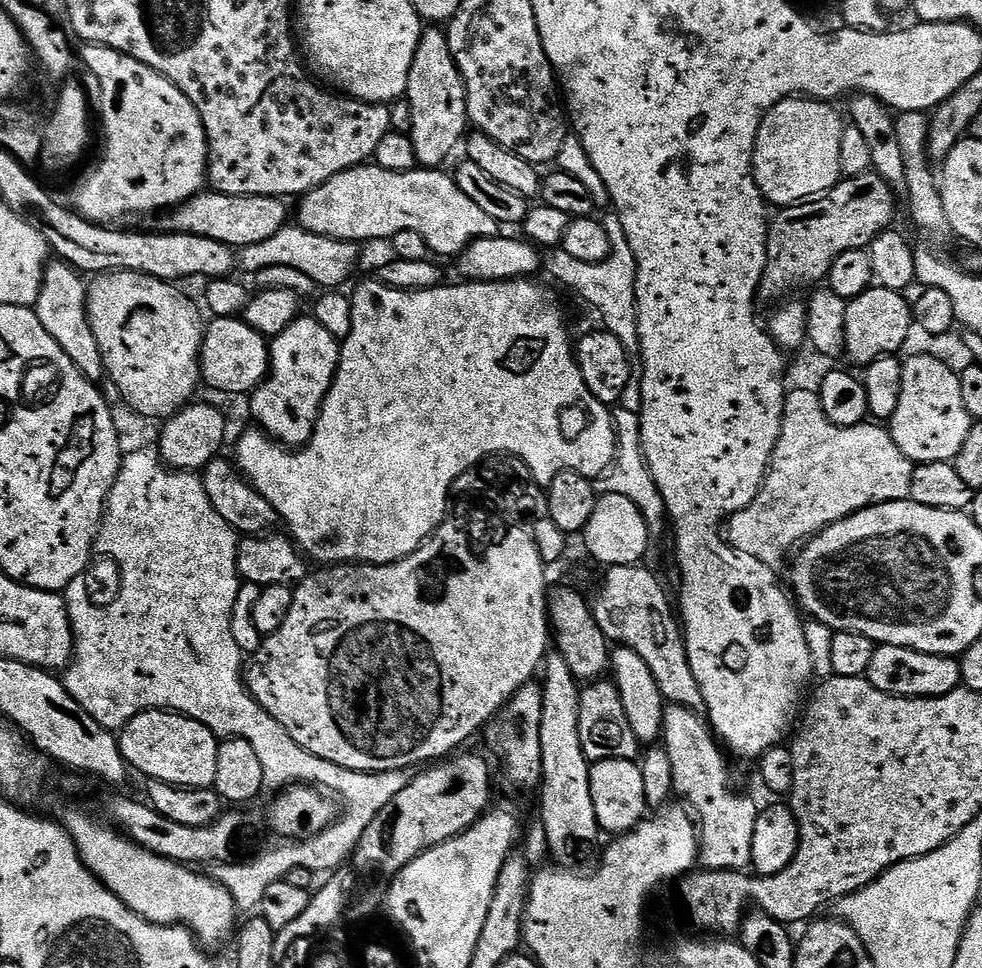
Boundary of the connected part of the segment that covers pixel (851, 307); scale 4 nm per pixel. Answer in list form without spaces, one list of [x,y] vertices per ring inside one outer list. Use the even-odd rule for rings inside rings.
[[[875,286],[866,289],[858,298],[847,301],[845,306],[845,342],[844,352],[846,356],[859,366],[872,364],[878,358],[891,356],[899,353],[899,348],[908,340],[908,331],[913,331],[914,321],[909,301],[904,301],[905,297],[894,290],[877,288]]]

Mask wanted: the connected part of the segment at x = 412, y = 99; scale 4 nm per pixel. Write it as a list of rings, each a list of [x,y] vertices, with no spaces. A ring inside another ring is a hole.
[[[428,26],[420,33],[418,50],[414,50],[414,62],[410,66],[410,78],[408,79],[408,90],[406,99],[412,108],[412,145],[416,155],[417,165],[439,169],[440,164],[456,148],[456,143],[463,141],[466,136],[464,127],[469,127],[468,103],[466,102],[466,90],[464,89],[464,80],[460,77],[458,66],[450,54],[448,37],[439,27]]]

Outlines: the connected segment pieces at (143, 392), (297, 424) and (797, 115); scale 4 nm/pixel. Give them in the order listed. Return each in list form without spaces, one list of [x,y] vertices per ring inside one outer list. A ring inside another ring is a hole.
[[[106,272],[95,277],[96,280],[87,285],[88,290],[88,321],[90,330],[94,330],[94,338],[98,338],[98,350],[102,350],[102,362],[107,379],[116,383],[116,388],[120,391],[119,399],[127,404],[129,408],[135,410],[138,414],[146,414],[150,419],[163,422],[168,417],[173,416],[175,412],[180,411],[185,404],[193,399],[196,392],[196,384],[201,383],[200,378],[200,347],[204,341],[204,329],[206,327],[205,317],[200,317],[200,312],[196,309],[196,304],[184,292],[179,292],[175,283],[167,280],[159,280],[146,274],[137,272]]]
[[[301,315],[286,330],[282,330],[270,340],[270,363],[268,374],[263,384],[251,393],[252,416],[257,420],[259,427],[271,439],[285,446],[303,446],[312,437],[312,431],[316,428],[316,419],[320,416],[320,407],[324,405],[326,394],[332,385],[332,379],[336,376],[336,367],[340,361],[341,341],[325,330],[321,324],[311,315]]]
[[[789,98],[780,100],[771,108],[767,114],[764,115],[763,120],[760,121],[760,129],[756,135],[756,145],[752,151],[752,177],[756,179],[756,184],[760,187],[760,192],[763,194],[765,201],[769,205],[776,204],[775,206],[791,206],[801,202],[807,202],[813,198],[819,198],[824,193],[831,190],[836,184],[840,183],[842,177],[840,174],[840,159],[838,153],[842,151],[842,134],[844,133],[846,124],[845,121],[840,121],[840,116],[835,112],[831,103],[823,100],[814,100],[811,98]]]

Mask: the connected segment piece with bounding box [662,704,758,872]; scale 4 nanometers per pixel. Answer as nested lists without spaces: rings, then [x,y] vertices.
[[[668,704],[664,710],[662,746],[666,754],[670,754],[670,770],[674,770],[673,793],[688,800],[684,802],[698,829],[699,863],[705,869],[717,872],[747,869],[752,863],[758,807],[750,797],[739,796],[732,789],[725,753],[705,719],[697,712],[686,710],[686,706]]]

